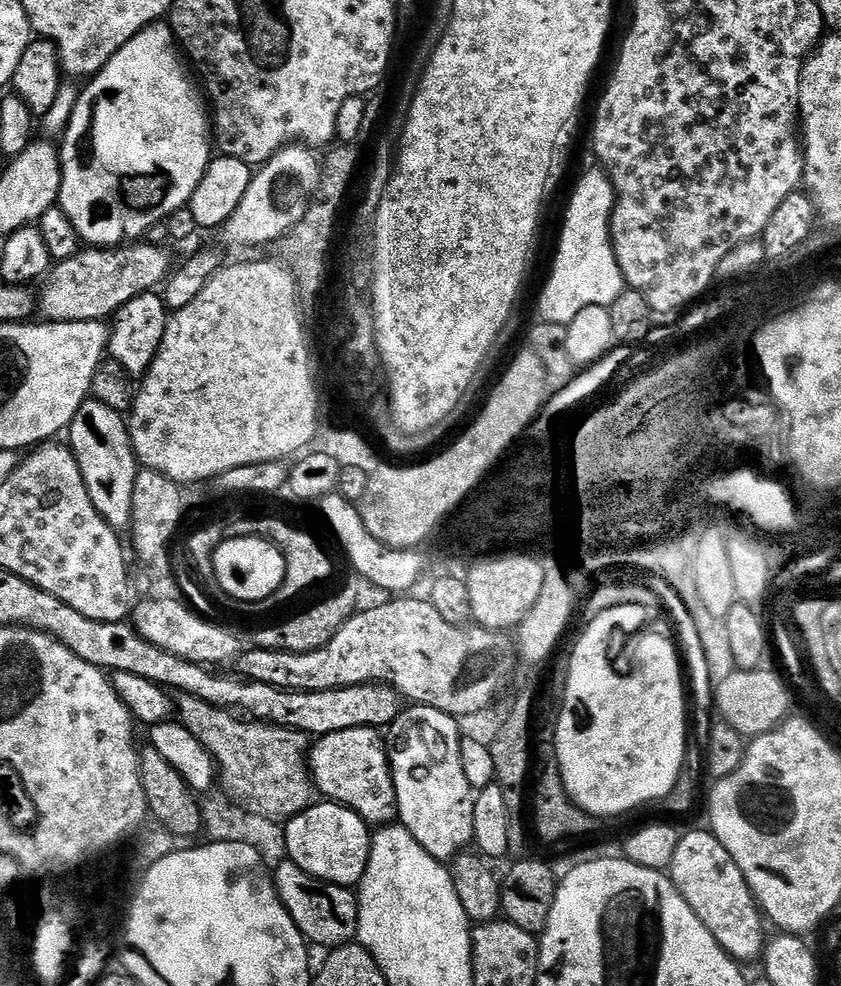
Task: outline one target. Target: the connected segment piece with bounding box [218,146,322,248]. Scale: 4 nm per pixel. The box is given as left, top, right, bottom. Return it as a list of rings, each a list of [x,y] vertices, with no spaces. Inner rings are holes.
[[[289,146],[268,159],[253,175],[242,202],[238,202],[238,210],[234,210],[218,235],[236,248],[260,248],[283,240],[290,229],[302,222],[320,185],[322,164],[312,152],[315,151],[308,146]]]

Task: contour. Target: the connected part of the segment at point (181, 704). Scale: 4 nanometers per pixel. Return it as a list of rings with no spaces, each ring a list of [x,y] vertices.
[[[181,695],[174,708],[179,723],[188,728],[215,760],[219,783],[233,803],[279,822],[287,822],[312,807],[318,792],[310,771],[310,737],[306,733],[253,722],[193,696]]]

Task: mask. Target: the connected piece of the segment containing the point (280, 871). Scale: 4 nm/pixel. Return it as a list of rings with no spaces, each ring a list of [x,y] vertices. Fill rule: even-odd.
[[[295,866],[277,868],[274,883],[280,901],[309,945],[321,944],[324,950],[331,950],[349,943],[355,937],[358,906],[355,899],[350,898],[349,889],[314,878]]]

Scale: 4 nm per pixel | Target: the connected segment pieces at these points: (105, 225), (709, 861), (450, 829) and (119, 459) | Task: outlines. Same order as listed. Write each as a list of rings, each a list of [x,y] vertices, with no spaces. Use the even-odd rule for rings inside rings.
[[[157,22],[143,28],[137,36],[130,38],[118,54],[114,54],[106,62],[101,72],[87,81],[88,84],[77,95],[76,105],[72,111],[72,117],[68,128],[64,131],[62,143],[58,148],[60,154],[60,198],[58,207],[64,211],[66,218],[74,222],[74,230],[78,230],[81,241],[88,246],[111,248],[124,246],[129,242],[139,241],[155,224],[163,225],[168,216],[174,214],[179,208],[185,207],[189,198],[194,194],[198,182],[202,182],[202,174],[207,170],[208,163],[214,159],[214,124],[210,119],[210,108],[205,97],[194,85],[188,81],[188,72],[184,69],[185,61],[182,59],[181,49],[176,42],[176,35],[172,33],[172,25],[168,22]],[[88,144],[92,147],[92,161],[88,164]]]
[[[711,830],[685,831],[681,835],[678,850],[674,850],[670,879],[682,898],[686,898],[690,910],[694,910],[698,918],[702,918],[706,930],[714,934],[722,950],[726,950],[733,960],[745,962],[744,960],[761,959],[766,947],[765,921],[756,897],[753,896],[742,870],[738,870],[734,858],[730,858],[726,846],[718,842]]]
[[[429,705],[405,707],[386,732],[399,823],[438,861],[451,862],[473,843],[476,792],[462,771],[457,717]]]
[[[89,398],[78,410],[78,414],[74,414],[72,423],[66,429],[67,436],[67,443],[82,470],[92,505],[112,528],[127,529],[132,522],[132,499],[138,473],[138,461],[132,449],[132,439],[128,436],[127,419],[102,402]]]

